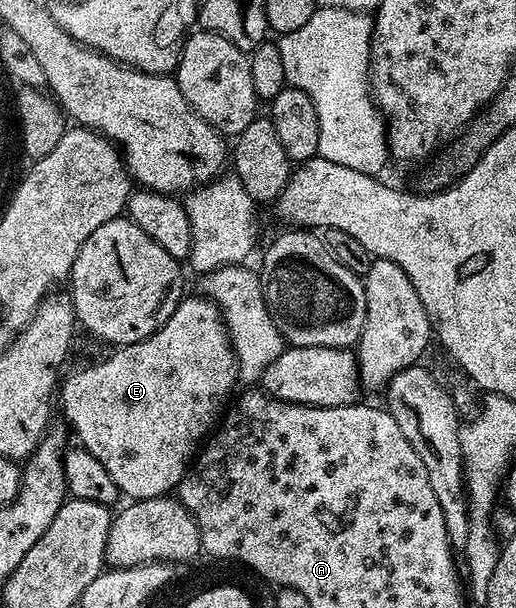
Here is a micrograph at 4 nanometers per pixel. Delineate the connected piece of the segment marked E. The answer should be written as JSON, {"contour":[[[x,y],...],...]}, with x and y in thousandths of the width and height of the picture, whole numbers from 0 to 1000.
{"contour":[[[397,487],[382,488],[355,488],[341,507],[341,513],[333,513],[333,520],[326,520],[322,531],[295,553],[287,553],[254,569],[227,571],[219,579],[213,579],[221,582],[209,584],[200,595],[182,595],[176,602],[159,602],[153,609],[140,610],[136,617],[130,613],[118,623],[116,655],[120,648],[120,681],[128,686],[124,689],[126,699],[140,709],[141,719],[145,714],[159,725],[153,727],[157,738],[169,740],[178,750],[186,750],[186,757],[194,757],[194,763],[202,763],[202,770],[209,770],[209,783],[217,783],[217,789],[242,817],[246,813],[246,821],[318,819],[331,809],[343,808],[345,798],[353,794],[353,785],[366,773],[368,762],[393,732],[395,722],[417,706],[426,683],[440,673],[442,663],[455,646],[453,633],[463,633],[461,594],[453,584],[453,576],[446,571],[446,554],[438,551],[438,531],[430,526],[430,515],[422,510],[422,502],[409,497],[405,490]]]}

